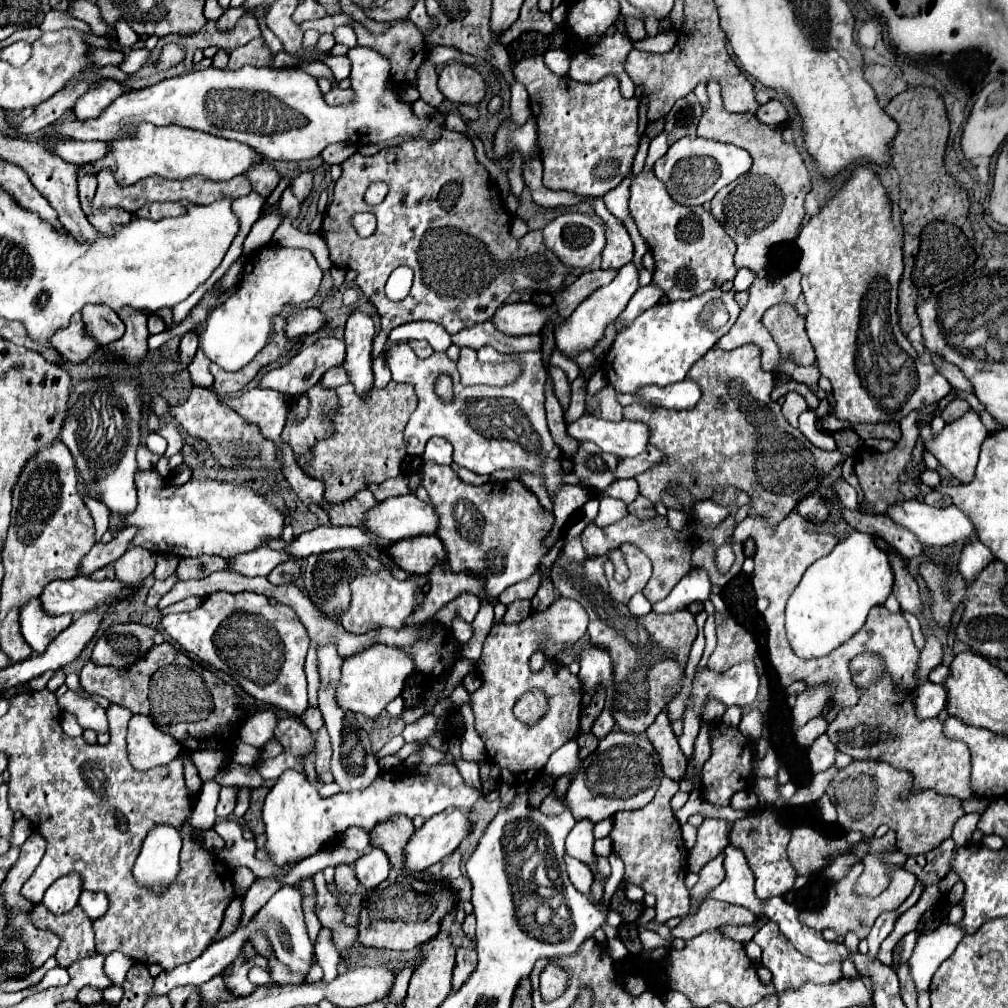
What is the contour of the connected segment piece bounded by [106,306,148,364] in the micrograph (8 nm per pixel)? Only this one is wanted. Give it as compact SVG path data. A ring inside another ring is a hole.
M124 306L118 310L118 318L126 324L126 334L124 334L124 338L108 344L106 350L112 350L120 358L126 358L126 362L136 364L148 352L148 344L146 344L146 340L148 340L148 330L146 330L148 316L132 306Z

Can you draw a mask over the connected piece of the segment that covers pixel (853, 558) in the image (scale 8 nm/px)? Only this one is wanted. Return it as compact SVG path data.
M852 530L834 550L816 560L802 576L786 604L786 634L800 658L820 658L848 640L876 604L884 604L894 586L888 554L876 546L876 536Z

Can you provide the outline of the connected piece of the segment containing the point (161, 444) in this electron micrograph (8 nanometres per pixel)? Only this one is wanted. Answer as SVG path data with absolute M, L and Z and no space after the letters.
M157 433L149 434L145 443L151 452L158 454L159 456L164 455L167 449L166 440Z

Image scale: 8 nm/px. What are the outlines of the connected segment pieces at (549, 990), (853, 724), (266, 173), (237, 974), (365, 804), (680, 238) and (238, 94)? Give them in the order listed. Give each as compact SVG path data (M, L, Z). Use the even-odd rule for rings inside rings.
M548 964L548 966L544 968L544 972L540 974L540 992L542 992L542 998L544 998L544 1000L558 998L558 996L564 992L566 982L568 982L566 972L564 972L560 966Z
M866 652L855 657L850 669L852 679L860 688L860 699L856 706L842 708L826 730L838 750L854 760L884 760L892 766L910 770L916 780L916 790L930 788L938 794L955 796L960 800L973 797L968 746L948 738L940 718L920 720L914 710L914 696L902 686L894 684L892 676L884 672L884 663L876 654Z
M260 162L260 166L256 166L256 170L248 170L248 180L254 182L254 190L260 192L262 196L270 196L270 192L278 186L280 176L278 172L268 166L266 162Z
M242 956L236 958L236 962L232 962L232 966L228 968L228 978L226 978L226 986L236 994L236 996L246 996L252 994L254 990L258 990L260 986L252 984L248 980L248 972L254 968L268 968L268 960L264 956L256 956L252 960L244 960Z
M420 764L416 768L398 766L392 770L382 770L368 788L340 792L332 798L320 798L316 784L312 784L306 774L286 770L270 788L262 810L262 820L266 826L266 850L272 854L272 862L282 866L290 860L308 858L324 846L332 846L334 838L338 838L348 826L359 826L370 832L376 824L390 822L400 814L408 818L424 816L428 820L448 806L472 808L480 796L480 790L466 784L454 764Z
M642 168L642 172L632 178L630 214L654 254L656 282L664 286L664 294L670 300L692 298L704 290L722 286L726 280L734 280L736 244L732 238L702 206L682 206L674 202L654 172Z
M356 46L348 52L348 58L352 58L352 72L350 72L350 80L352 80L352 90L356 92L354 102L344 104L344 106L328 106L318 90L316 78L312 78L310 74L306 74L300 68L256 68L256 66L244 66L240 70L218 70L218 68L206 68L200 72L188 72L182 76L174 76L174 78L166 78L158 84L152 84L148 88L140 88L140 90L132 90L120 98L116 98L100 118L96 120L66 120L62 124L54 124L52 134L48 134L48 140L114 140L114 138L122 138L126 128L134 128L140 126L142 122L150 122L154 126L168 126L168 124L176 124L176 126L184 126L184 128L192 128L192 130L204 130L208 134L220 134L220 138L228 138L228 140L238 140L244 142L256 150L260 150L260 154L264 154L270 160L306 160L306 158L314 158L318 156L326 146L336 144L336 142L348 142L348 144L386 144L394 138L426 138L426 140L436 140L440 126L444 124L442 114L436 114L432 118L418 118L410 104L402 102L392 90L386 90L386 82L390 80L390 64L388 60L378 54L372 48L364 48L364 46ZM226 80L238 80L242 88L230 88L230 86L222 86L222 82Z

